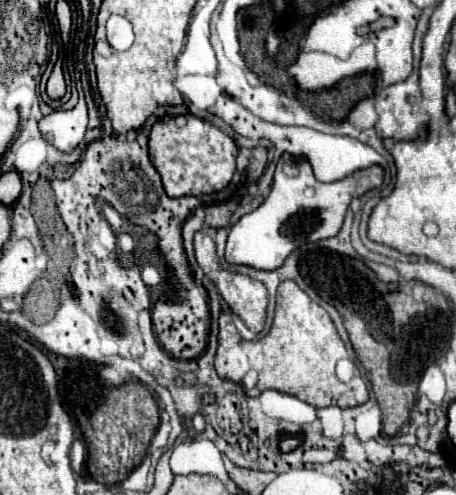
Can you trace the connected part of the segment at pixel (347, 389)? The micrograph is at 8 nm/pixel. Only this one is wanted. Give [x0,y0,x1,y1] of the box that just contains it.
[214,280,368,408]

